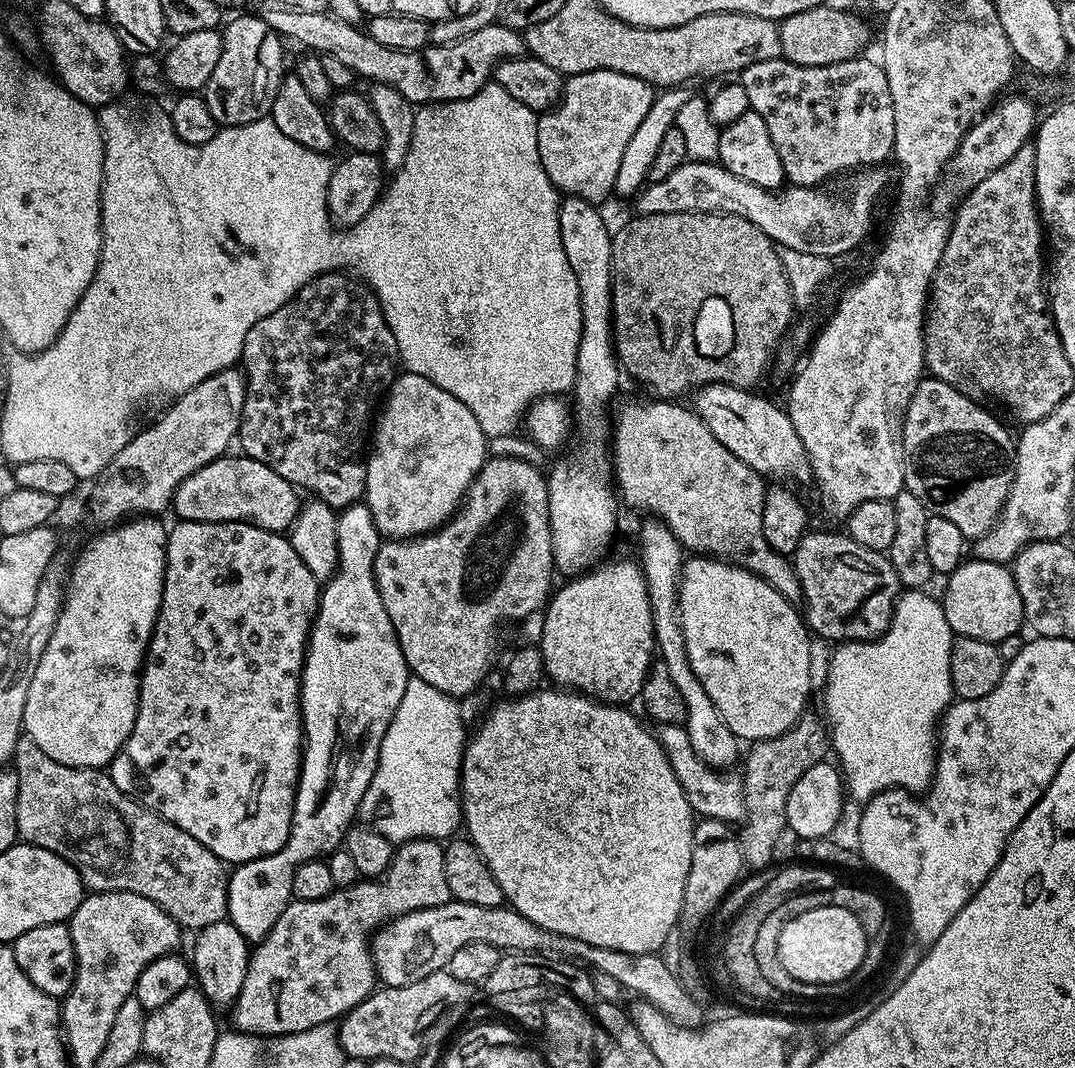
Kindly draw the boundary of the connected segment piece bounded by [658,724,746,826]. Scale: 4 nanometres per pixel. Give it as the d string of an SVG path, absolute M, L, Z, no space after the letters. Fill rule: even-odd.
M661 724L658 728L658 739L678 782L682 786L684 796L690 802L693 813L697 817L722 820L728 825L736 826L743 821L746 814L744 801L744 777L736 770L711 768L690 744L687 727L678 724Z

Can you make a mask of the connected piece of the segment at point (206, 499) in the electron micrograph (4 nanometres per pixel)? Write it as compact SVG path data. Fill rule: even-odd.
M225 454L194 470L176 487L170 505L180 520L190 522L242 522L267 532L287 533L300 512L301 493L270 466L243 454Z

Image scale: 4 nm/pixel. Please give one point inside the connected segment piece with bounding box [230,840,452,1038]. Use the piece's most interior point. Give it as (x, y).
(316, 964)

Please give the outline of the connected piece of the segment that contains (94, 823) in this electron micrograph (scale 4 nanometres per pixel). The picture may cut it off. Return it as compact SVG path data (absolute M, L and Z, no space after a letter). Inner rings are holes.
M26 734L21 735L17 742L16 753L12 756L11 763L20 779L18 782L18 802L16 803L16 830L19 839L23 843L45 848L62 858L66 858L66 862L70 862L78 870L84 887L89 893L129 892L130 894L142 894L142 898L150 898L150 902L162 906L162 910L166 910L166 914L170 914L170 918L174 918L181 929L184 930L188 930L188 928L199 930L227 917L229 873L226 871L224 861L218 859L210 850L206 850L206 846L202 846L202 842L198 842L198 838L190 838L190 834L186 834L186 830L182 830L177 824L172 824L168 820L163 820L148 805L141 804L135 796L130 796L126 792L118 790L118 786L114 786L111 775L107 771L98 768L62 766L58 762L54 762L54 758L50 758L50 754L42 754L42 750L38 750L36 743Z

